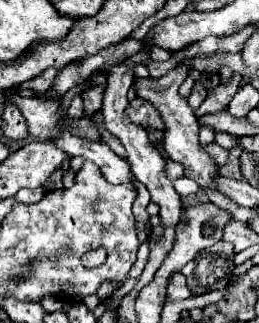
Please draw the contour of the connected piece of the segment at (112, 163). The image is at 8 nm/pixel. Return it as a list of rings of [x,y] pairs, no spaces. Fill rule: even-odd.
[[[68,133],[68,137],[60,137],[60,141],[54,141],[58,145],[58,149],[62,149],[68,155],[80,155],[84,159],[94,161],[102,175],[110,181],[110,183],[130,183],[130,165],[118,157],[106,143],[100,141],[88,141],[88,139],[80,139],[80,137],[70,137],[72,133]]]

